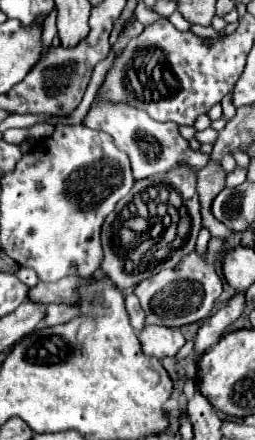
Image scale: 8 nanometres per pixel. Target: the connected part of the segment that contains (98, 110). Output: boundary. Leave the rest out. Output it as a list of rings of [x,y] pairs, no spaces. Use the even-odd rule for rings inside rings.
[[[96,97],[90,111],[86,113],[82,125],[112,135],[118,149],[130,157],[136,179],[144,179],[154,173],[170,171],[174,165],[180,165],[180,163],[188,163],[194,169],[202,169],[208,163],[208,159],[202,151],[190,149],[188,141],[178,133],[178,125],[152,121],[146,111],[136,109],[128,103],[106,103],[106,99]]]

